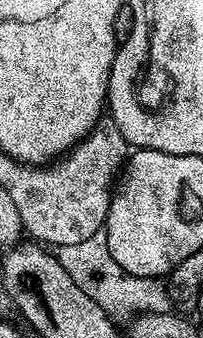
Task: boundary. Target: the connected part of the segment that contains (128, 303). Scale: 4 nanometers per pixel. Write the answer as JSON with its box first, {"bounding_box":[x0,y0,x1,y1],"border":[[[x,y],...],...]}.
{"bounding_box":[57,234,172,317],"border":[[[106,234],[94,235],[77,245],[65,245],[58,248],[57,254],[61,265],[65,265],[65,273],[73,277],[73,282],[81,288],[81,293],[93,297],[93,301],[97,301],[97,305],[101,305],[101,309],[105,309],[112,317],[134,317],[149,313],[166,315],[172,310],[166,282],[162,278],[150,279],[125,273],[125,269],[113,261],[113,253],[109,253]]]}

